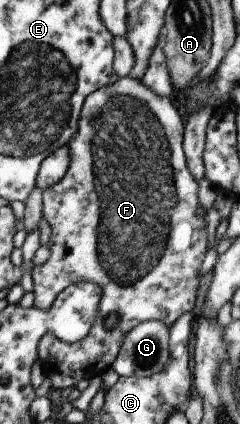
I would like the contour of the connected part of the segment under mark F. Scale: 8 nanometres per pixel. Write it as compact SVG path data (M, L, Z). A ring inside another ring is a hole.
M129 76L119 77L114 84L104 86L87 96L84 100L78 122L77 132L68 142L71 162L66 175L59 183L54 184L42 192L42 201L44 204L43 218L49 222L52 228L49 241L52 255L45 264L33 266L34 306L37 308L49 310L55 302L56 296L59 296L59 293L63 292L64 288L72 284L79 285L81 280L97 285L100 287L100 292L102 293L96 317L85 338L74 343L66 343L52 329L46 335L43 335L43 338L38 344L38 358L40 359L40 365L45 378L47 377L51 380L51 390L59 389L64 393L76 387L77 383L81 382L81 380L87 379L90 381L95 376L101 377L105 370L112 368L112 364L117 358L125 335L132 328L135 328L135 325L148 320L161 320L161 322L164 322L170 327L184 312L191 312L191 309L195 306L195 298L197 298L195 292L197 286L199 286L202 262L208 251L207 248L209 248L209 238L205 231L205 224L207 224L205 221L206 210L199 203L199 194L197 193L199 183L194 177L194 174L188 169L186 154L182 147L185 124L183 124L183 118L181 118L178 108L173 105L171 100L157 96L140 80L132 79ZM109 313L117 313L120 318L120 323L112 331L107 330L104 325L105 317Z

